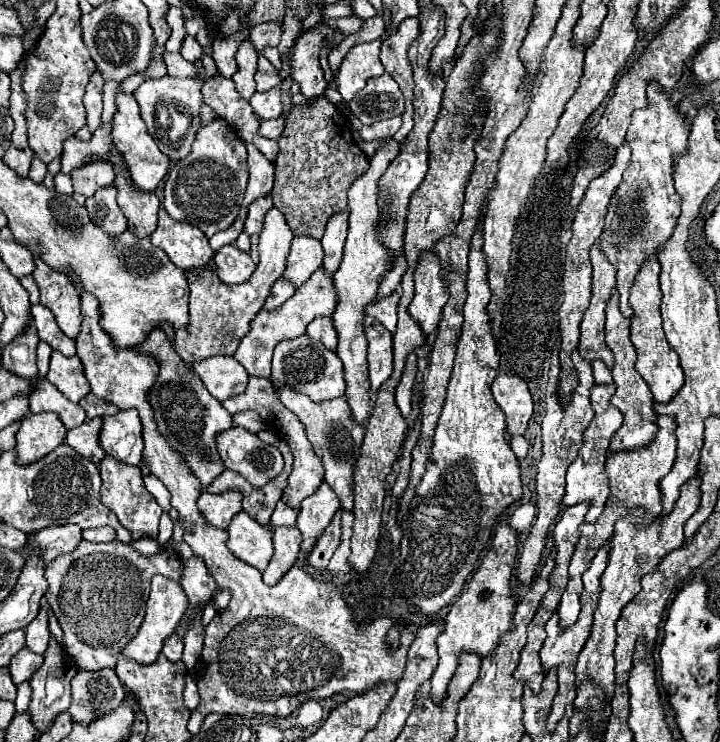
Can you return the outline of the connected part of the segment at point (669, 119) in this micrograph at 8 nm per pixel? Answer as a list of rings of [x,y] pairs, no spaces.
[[[654,80],[648,84],[648,100],[650,104],[644,110],[636,110],[632,114],[632,124],[626,134],[626,140],[632,148],[632,160],[624,172],[624,180],[618,192],[610,200],[606,228],[600,236],[602,252],[618,270],[616,286],[620,292],[620,312],[626,318],[632,318],[628,296],[640,264],[648,254],[658,252],[660,244],[672,236],[680,216],[680,196],[672,184],[672,162],[676,154],[686,152],[690,134],[690,126],[686,124],[684,116],[672,104],[662,86]]]

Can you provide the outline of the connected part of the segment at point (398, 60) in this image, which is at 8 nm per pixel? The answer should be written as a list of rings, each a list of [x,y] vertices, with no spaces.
[[[410,18],[410,20],[404,20],[400,26],[398,26],[398,32],[390,38],[386,38],[382,42],[382,50],[380,50],[380,60],[384,64],[384,70],[398,82],[404,98],[406,98],[406,110],[402,114],[402,128],[390,136],[390,138],[382,138],[376,146],[374,144],[368,144],[368,142],[358,142],[360,150],[372,158],[378,150],[378,146],[382,142],[388,142],[388,140],[396,140],[396,142],[402,142],[410,128],[412,128],[412,100],[414,100],[414,94],[412,94],[412,88],[414,88],[414,80],[412,80],[412,68],[410,68],[410,60],[408,60],[408,46],[410,42],[414,40],[414,36],[418,36],[418,18]]]

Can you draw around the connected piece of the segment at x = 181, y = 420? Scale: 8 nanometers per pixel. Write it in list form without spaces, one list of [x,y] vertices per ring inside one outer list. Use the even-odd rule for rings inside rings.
[[[160,328],[150,332],[142,346],[134,348],[160,360],[160,374],[154,388],[150,390],[150,404],[154,408],[158,430],[162,432],[162,436],[166,436],[166,440],[170,440],[172,448],[178,448],[178,452],[186,456],[186,462],[190,462],[190,468],[194,468],[194,474],[206,488],[224,470],[224,464],[214,444],[214,436],[222,430],[232,428],[232,416],[226,412],[222,402],[206,390],[192,366],[180,360],[180,356],[172,348],[172,342]]]

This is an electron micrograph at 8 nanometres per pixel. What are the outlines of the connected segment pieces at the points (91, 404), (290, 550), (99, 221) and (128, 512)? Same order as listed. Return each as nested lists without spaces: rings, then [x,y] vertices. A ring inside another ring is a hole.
[[[88,394],[80,400],[80,406],[86,410],[88,418],[96,418],[96,416],[112,416],[118,412],[118,408],[114,408],[112,404],[106,404],[104,400],[98,400],[94,394]]]
[[[292,526],[274,528],[274,556],[268,568],[264,570],[266,584],[274,586],[278,578],[282,578],[284,572],[288,572],[294,566],[300,552],[300,542],[302,542],[302,534],[298,532],[298,528]]]
[[[114,186],[98,190],[92,198],[86,200],[84,206],[92,222],[100,226],[104,232],[108,232],[110,236],[120,236],[122,232],[126,232],[128,224],[126,224],[126,218],[122,216],[122,210],[118,208]]]
[[[106,456],[104,462],[100,464],[100,478],[102,478],[100,502],[106,508],[114,510],[120,524],[132,532],[134,540],[140,540],[144,534],[156,536],[162,508],[158,506],[154,496],[144,488],[140,468],[138,466],[128,466],[128,464],[118,464],[118,460],[114,460],[112,456]]]

